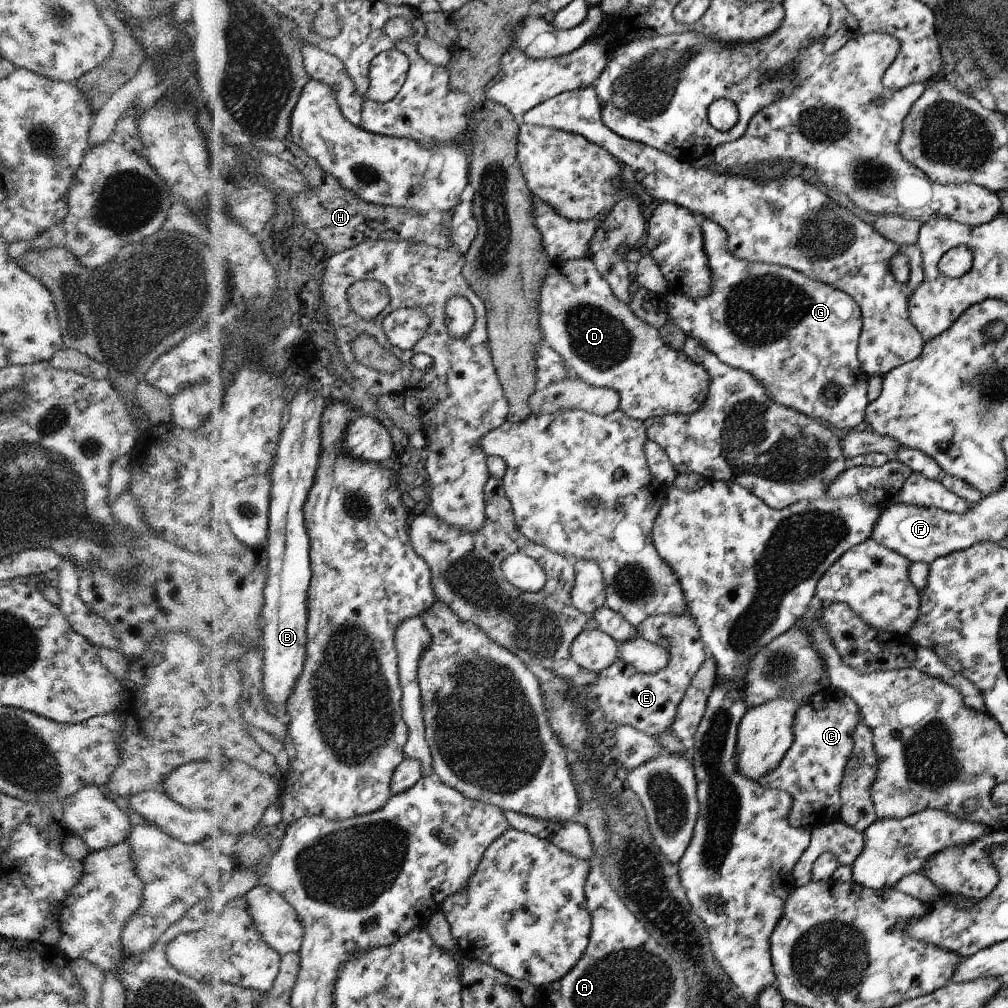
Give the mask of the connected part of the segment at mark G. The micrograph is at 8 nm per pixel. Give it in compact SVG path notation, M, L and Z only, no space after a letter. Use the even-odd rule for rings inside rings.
M708 218L701 219L702 228L704 230L705 253L709 257L709 267L713 271L713 290L704 296L704 298L688 298L682 294L666 293L667 312L669 320L672 321L678 328L681 328L687 336L697 339L706 347L706 350L717 355L723 363L740 370L745 370L748 374L753 374L753 377L760 380L765 385L765 390L774 402L780 406L792 407L792 410L797 410L800 414L805 414L810 418L818 418L819 421L827 422L835 426L835 428L854 428L866 418L866 409L869 408L870 400L866 396L868 392L868 377L869 375L861 368L861 363L858 360L858 345L860 334L862 334L862 314L859 304L845 291L838 290L837 287L830 286L825 282L815 281L811 278L806 278L805 274L791 269L790 267L764 264L763 262L748 262L736 258L730 254L728 245L728 231L725 227L720 226L717 222L712 222Z

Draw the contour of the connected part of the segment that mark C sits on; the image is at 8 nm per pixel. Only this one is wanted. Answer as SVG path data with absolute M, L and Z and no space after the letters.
M830 686L801 704L793 722L796 740L784 760L772 774L757 782L772 790L783 790L793 798L789 822L795 827L813 831L839 820L841 816L841 786L846 766L853 756L854 733L863 721L863 712L851 695Z

